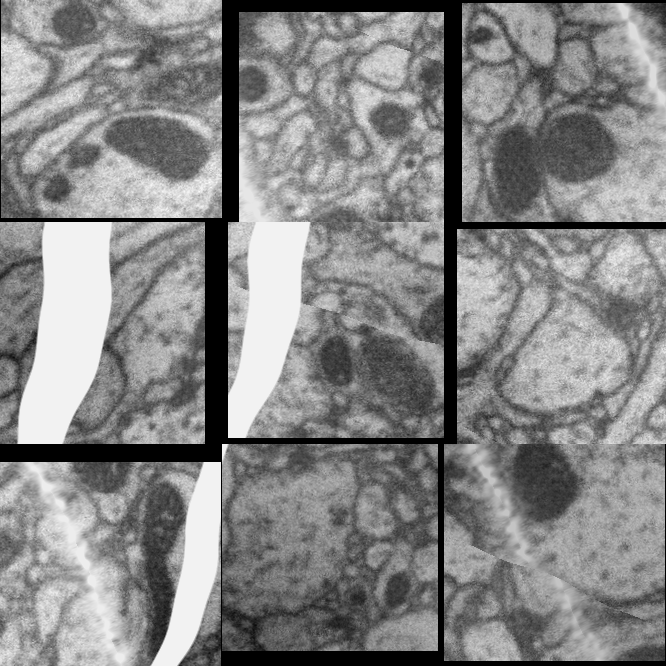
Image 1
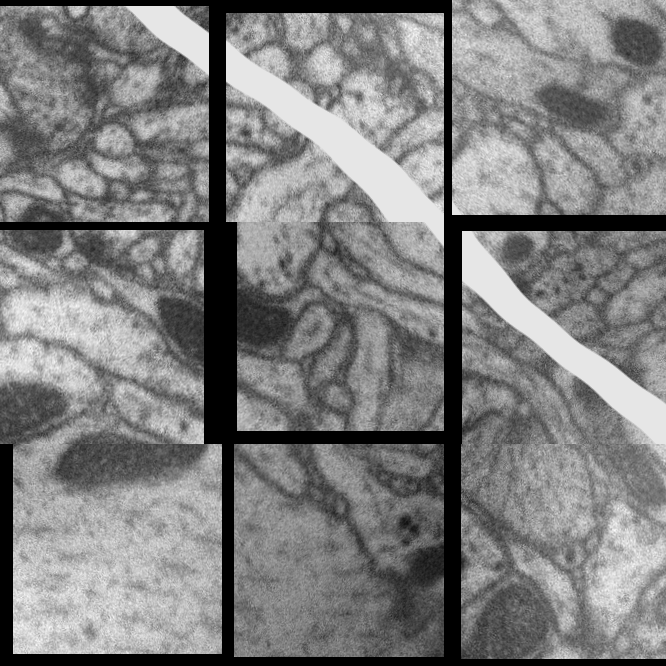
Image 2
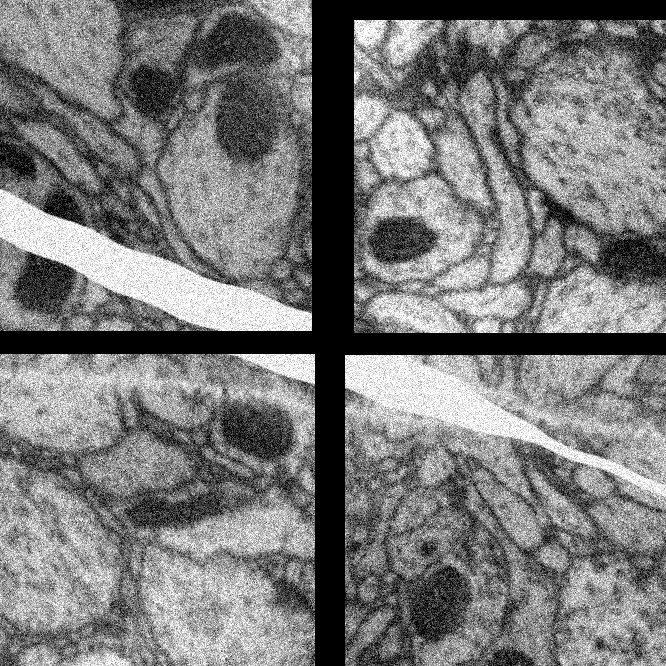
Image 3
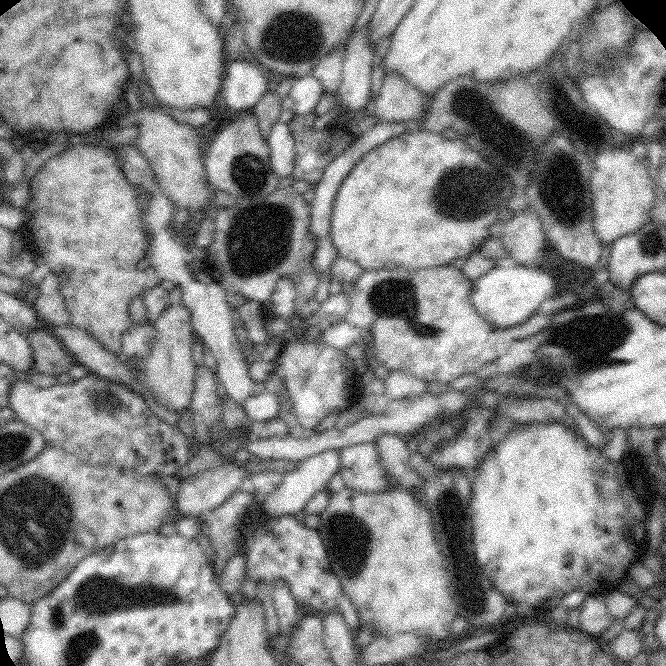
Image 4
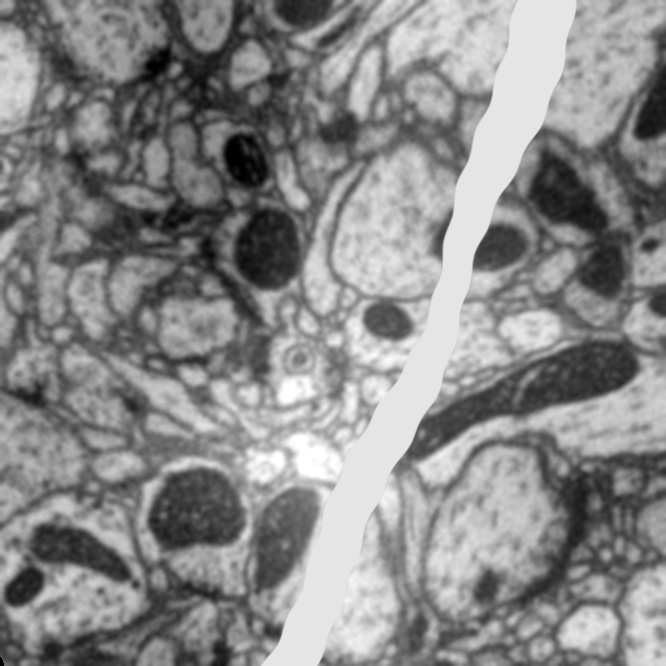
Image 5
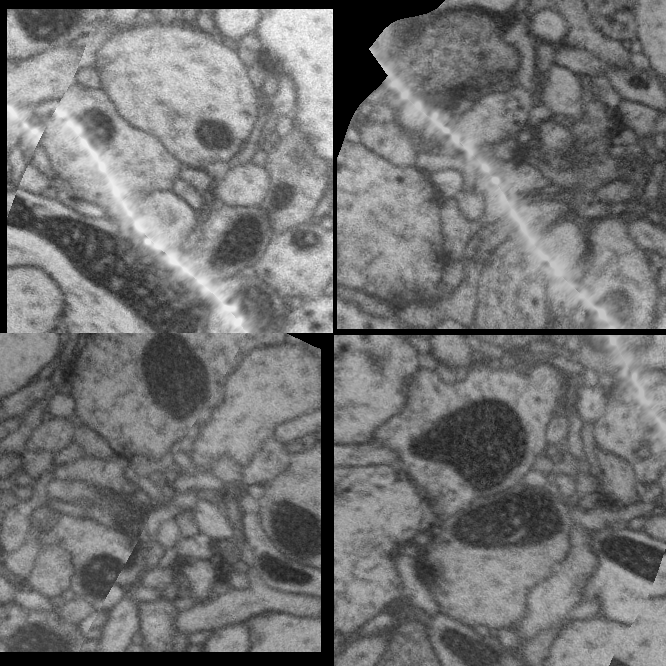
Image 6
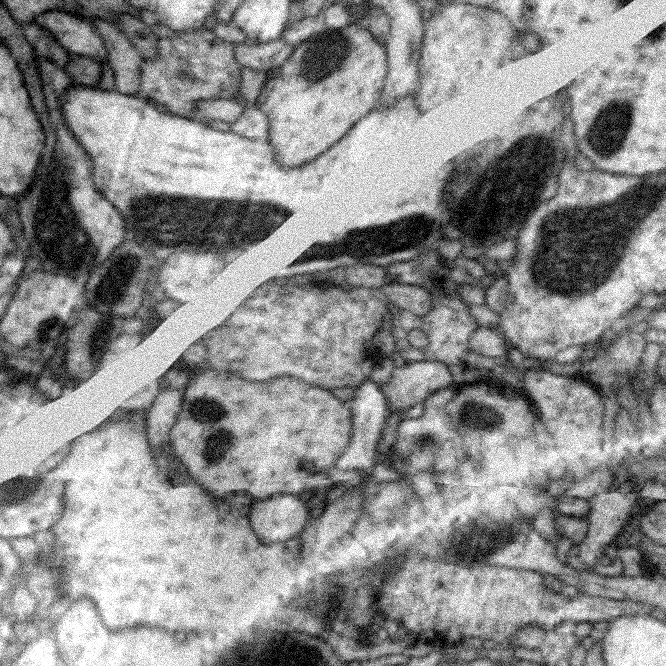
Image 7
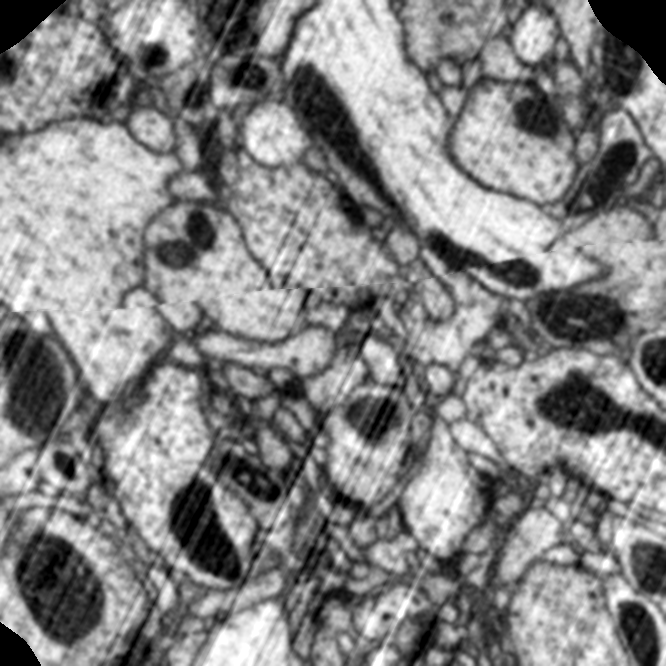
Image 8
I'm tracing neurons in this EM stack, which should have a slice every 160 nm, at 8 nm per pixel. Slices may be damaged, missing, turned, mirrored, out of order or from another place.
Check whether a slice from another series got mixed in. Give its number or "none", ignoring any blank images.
2

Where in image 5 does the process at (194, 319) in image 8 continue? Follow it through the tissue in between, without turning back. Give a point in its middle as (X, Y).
(366, 79)

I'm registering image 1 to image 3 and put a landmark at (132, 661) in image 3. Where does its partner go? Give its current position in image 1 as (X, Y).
(310, 638)

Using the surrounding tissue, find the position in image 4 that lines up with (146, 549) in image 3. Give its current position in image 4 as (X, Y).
(98, 147)

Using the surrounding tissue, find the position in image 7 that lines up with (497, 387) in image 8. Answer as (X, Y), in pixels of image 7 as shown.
(521, 300)

